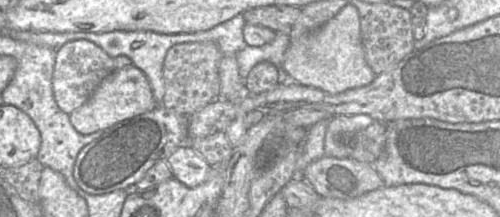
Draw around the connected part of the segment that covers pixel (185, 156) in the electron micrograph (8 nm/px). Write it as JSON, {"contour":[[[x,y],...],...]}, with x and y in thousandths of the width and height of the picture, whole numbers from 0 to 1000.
{"contour":[[[380,668],[358,673],[336,728],[346,816],[378,866],[408,843],[424,788],[414,742]]]}

